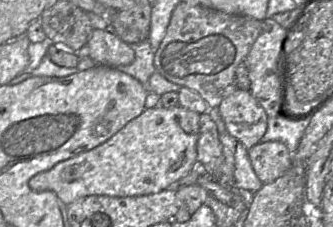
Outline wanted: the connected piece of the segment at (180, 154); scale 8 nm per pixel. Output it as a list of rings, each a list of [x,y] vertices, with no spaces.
[[[182,106],[145,109],[106,142],[32,177],[29,187],[36,192],[56,193],[66,206],[93,195],[131,197],[159,193],[197,165],[199,130],[200,114]]]

